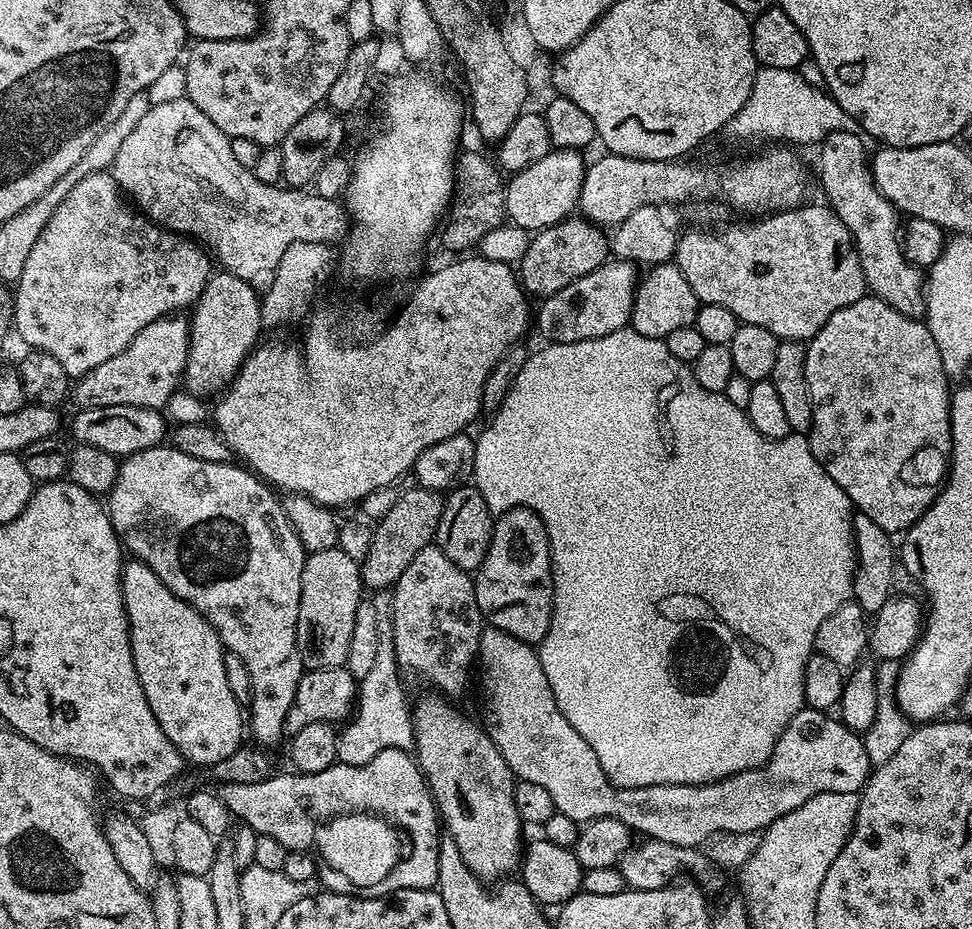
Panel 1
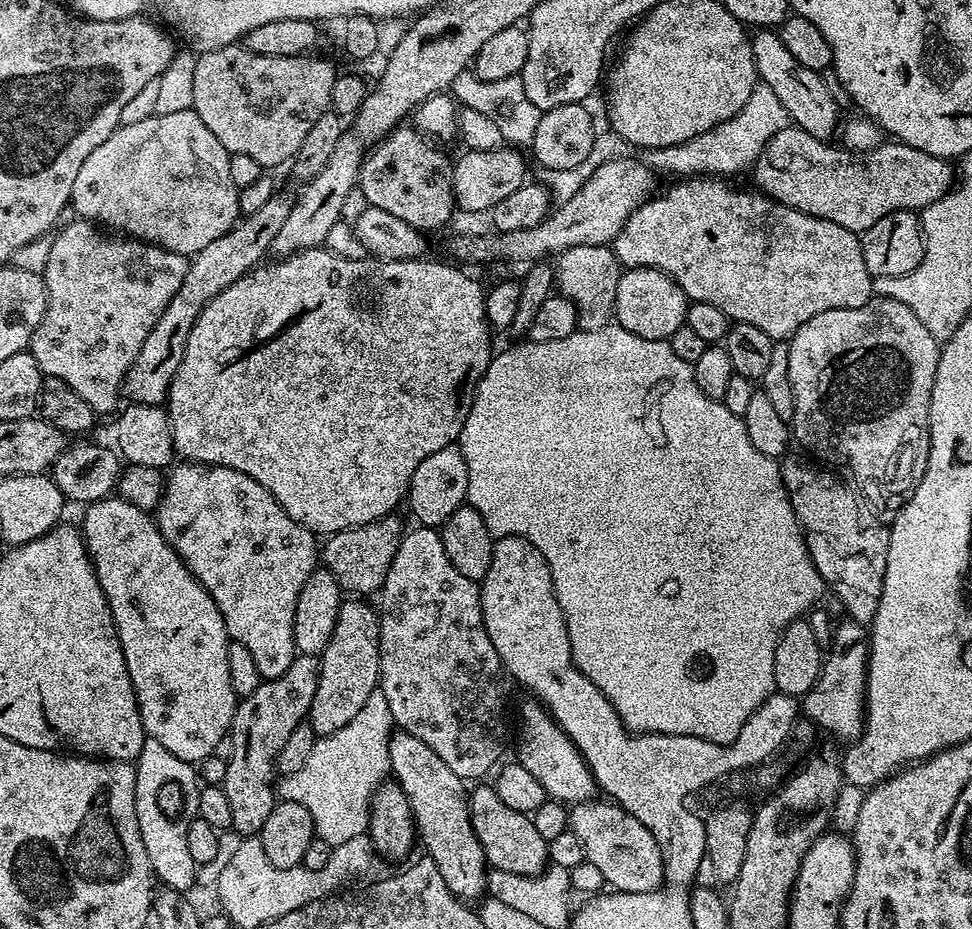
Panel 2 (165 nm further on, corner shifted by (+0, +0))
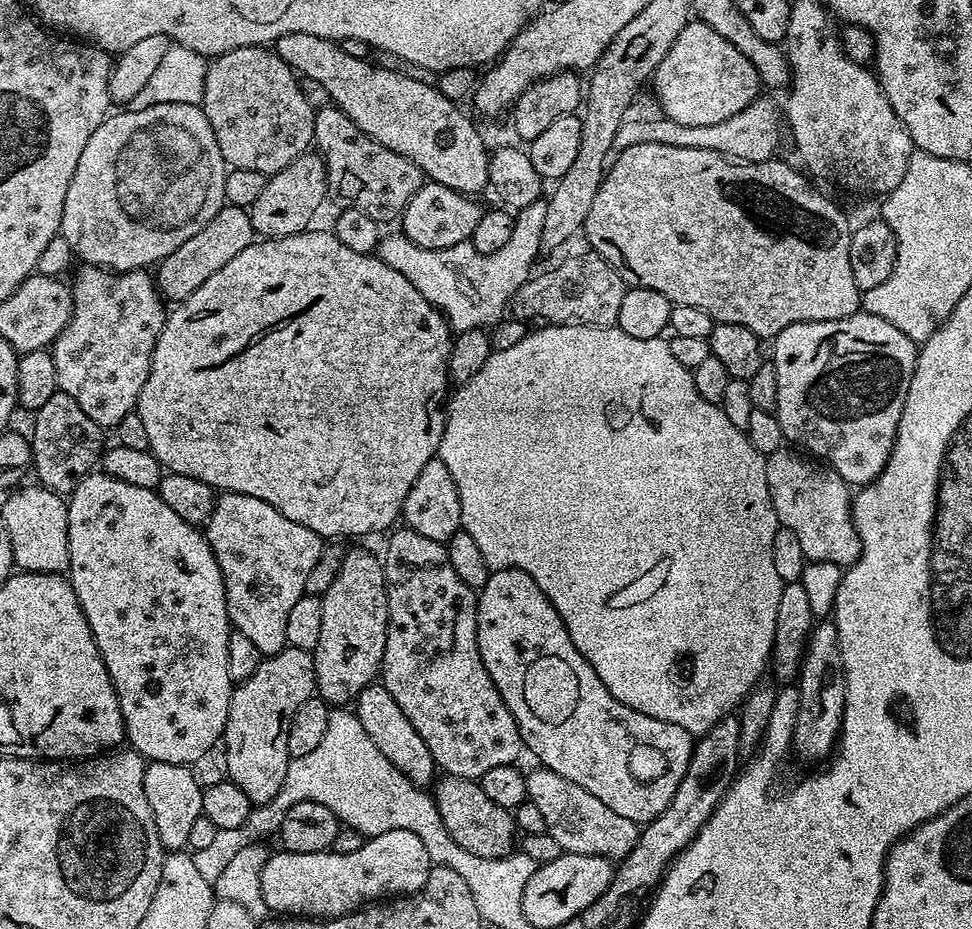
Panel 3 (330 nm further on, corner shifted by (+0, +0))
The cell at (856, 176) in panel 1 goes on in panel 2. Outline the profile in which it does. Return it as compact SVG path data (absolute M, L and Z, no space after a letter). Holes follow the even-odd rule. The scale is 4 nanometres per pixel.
M760 30L751 37L752 53L756 63L756 75L759 83L770 86L774 90L775 97L782 102L786 108L786 114L789 121L795 127L806 130L814 138L828 142L833 139L832 135L837 135L838 129L842 124L842 115L840 108L836 105L836 96L828 89L828 84L823 79L821 73L809 70L808 67L802 66L782 46L782 38L775 31Z

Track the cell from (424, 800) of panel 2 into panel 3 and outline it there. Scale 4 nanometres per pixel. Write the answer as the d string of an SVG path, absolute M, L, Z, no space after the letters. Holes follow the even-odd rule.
M373 682L366 685L356 695L354 711L358 722L362 722L362 730L366 730L366 735L370 737L370 742L374 742L374 746L378 746L378 750L382 750L382 755L389 762L394 762L394 766L398 766L398 770L402 770L406 778L410 778L418 786L431 785L437 779L438 769L430 754L430 746L422 742L422 734L414 730L410 718L402 714L398 702L394 702L390 690L386 690L383 683Z

